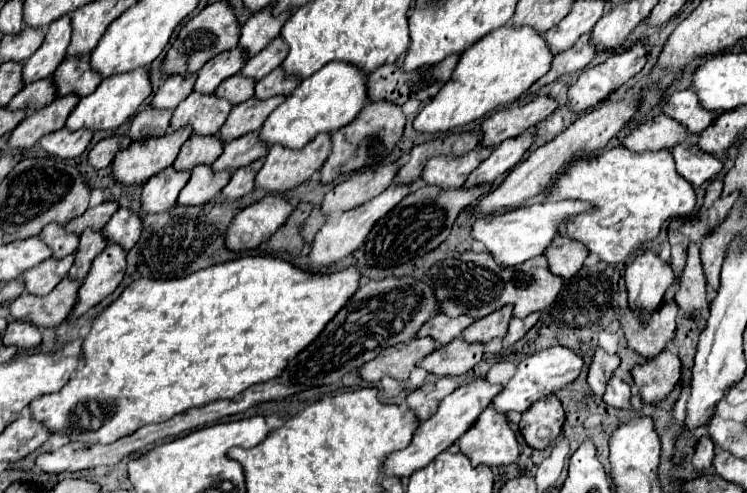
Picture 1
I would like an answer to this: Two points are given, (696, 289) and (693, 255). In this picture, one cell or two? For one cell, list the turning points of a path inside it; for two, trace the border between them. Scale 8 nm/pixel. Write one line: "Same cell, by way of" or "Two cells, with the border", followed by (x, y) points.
Same cell, by way of (693, 272)

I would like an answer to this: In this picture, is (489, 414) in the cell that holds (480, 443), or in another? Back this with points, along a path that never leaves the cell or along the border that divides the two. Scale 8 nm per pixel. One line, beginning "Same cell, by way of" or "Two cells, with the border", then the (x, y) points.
Same cell, by way of (486, 430)

